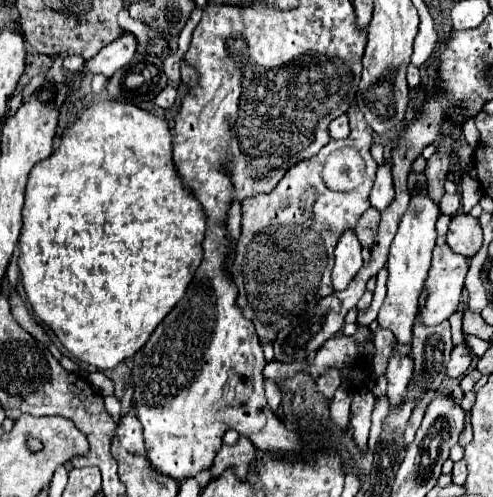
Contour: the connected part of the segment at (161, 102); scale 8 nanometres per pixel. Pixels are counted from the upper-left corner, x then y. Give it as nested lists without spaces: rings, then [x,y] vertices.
[[[167,86],[165,90],[161,90],[161,94],[155,98],[155,104],[161,106],[161,108],[171,108],[173,102],[175,102],[175,96],[177,96],[177,90]]]

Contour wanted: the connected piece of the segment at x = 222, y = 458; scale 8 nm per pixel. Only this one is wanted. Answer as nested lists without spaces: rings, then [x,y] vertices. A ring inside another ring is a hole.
[[[239,438],[233,446],[223,444],[213,460],[213,466],[209,468],[211,480],[219,478],[225,470],[233,470],[239,480],[245,480],[253,458],[255,458],[255,446],[251,446],[247,438]]]

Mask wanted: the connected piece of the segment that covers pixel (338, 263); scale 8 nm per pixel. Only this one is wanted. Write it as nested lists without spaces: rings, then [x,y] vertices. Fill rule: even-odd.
[[[345,230],[335,246],[335,266],[331,274],[333,288],[345,288],[361,266],[363,266],[361,244],[353,230]]]

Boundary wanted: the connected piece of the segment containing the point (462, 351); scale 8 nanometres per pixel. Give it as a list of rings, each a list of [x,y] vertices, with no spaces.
[[[455,346],[451,352],[451,360],[447,364],[447,376],[461,378],[467,374],[471,366],[471,352],[467,346]]]

